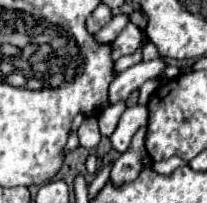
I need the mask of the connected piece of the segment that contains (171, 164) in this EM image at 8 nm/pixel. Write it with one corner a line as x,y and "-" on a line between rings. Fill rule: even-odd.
172,156
172,158
168,158
168,160
160,160
160,162
154,162
152,164
152,168
158,172
158,174
162,174
162,176
168,176
168,174
172,174
176,168
180,168
180,166
184,166
186,162
182,160
182,158
178,158
178,156

